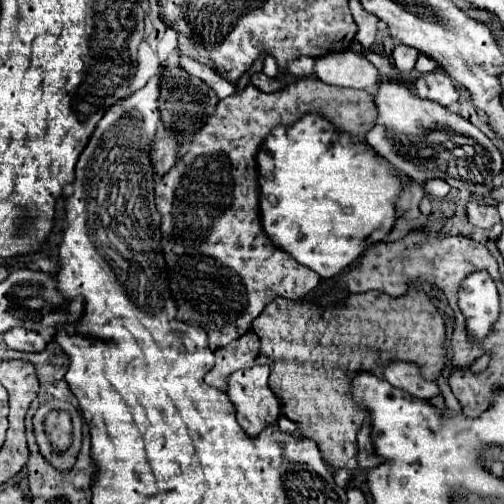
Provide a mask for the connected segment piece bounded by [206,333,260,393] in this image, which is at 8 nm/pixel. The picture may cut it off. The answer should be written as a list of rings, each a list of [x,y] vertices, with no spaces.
[[[254,333],[242,335],[240,339],[224,347],[222,353],[216,357],[214,369],[206,375],[206,383],[226,393],[228,377],[238,369],[252,367],[256,363],[258,353],[260,353],[260,339]]]

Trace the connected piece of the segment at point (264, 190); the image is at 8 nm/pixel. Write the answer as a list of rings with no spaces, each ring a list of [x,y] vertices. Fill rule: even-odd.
[[[312,111],[294,125],[274,127],[264,139],[256,163],[264,233],[278,249],[290,253],[300,265],[316,271],[320,279],[340,275],[368,245],[382,241],[396,225],[396,203],[402,193],[402,183],[394,167],[386,163],[386,159],[374,155],[366,141],[332,127],[322,113]]]

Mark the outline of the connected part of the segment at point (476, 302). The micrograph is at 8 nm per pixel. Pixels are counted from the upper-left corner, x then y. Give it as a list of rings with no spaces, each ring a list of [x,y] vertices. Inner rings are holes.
[[[486,271],[468,275],[458,293],[458,305],[466,317],[470,339],[482,341],[500,313],[500,299],[494,281]]]

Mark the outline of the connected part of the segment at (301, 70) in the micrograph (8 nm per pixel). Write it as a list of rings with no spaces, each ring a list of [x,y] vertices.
[[[298,57],[288,63],[288,73],[296,75],[296,77],[308,77],[308,75],[312,75],[312,67],[314,67],[314,59]]]

